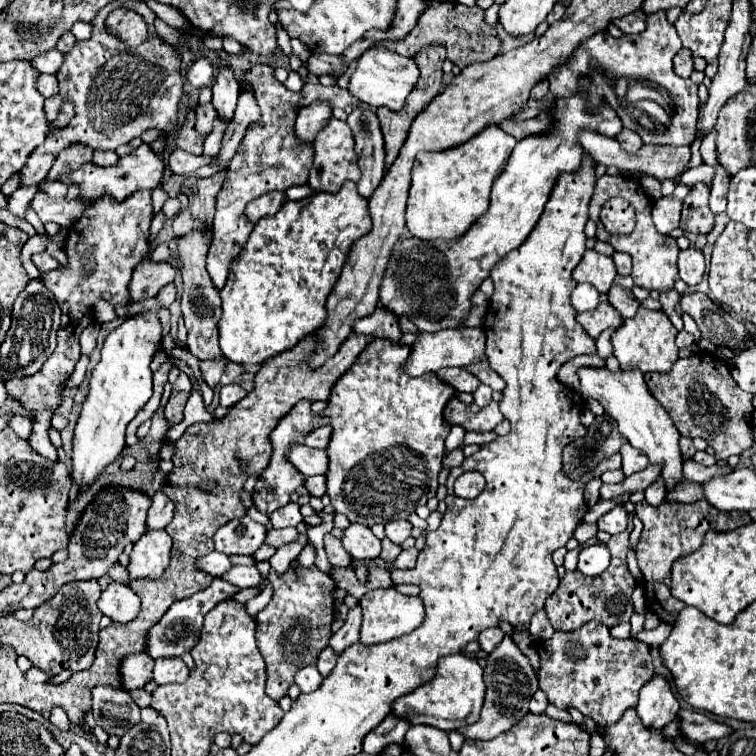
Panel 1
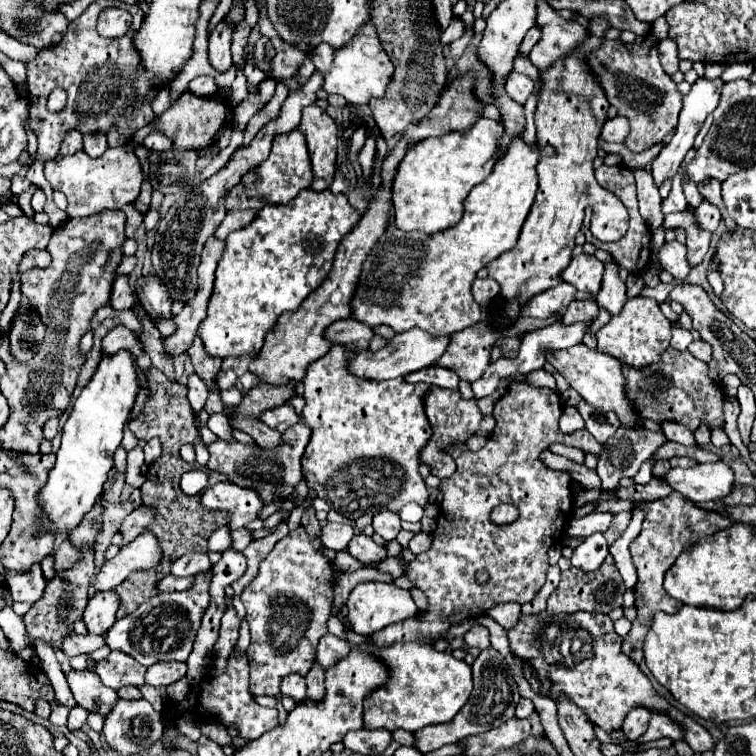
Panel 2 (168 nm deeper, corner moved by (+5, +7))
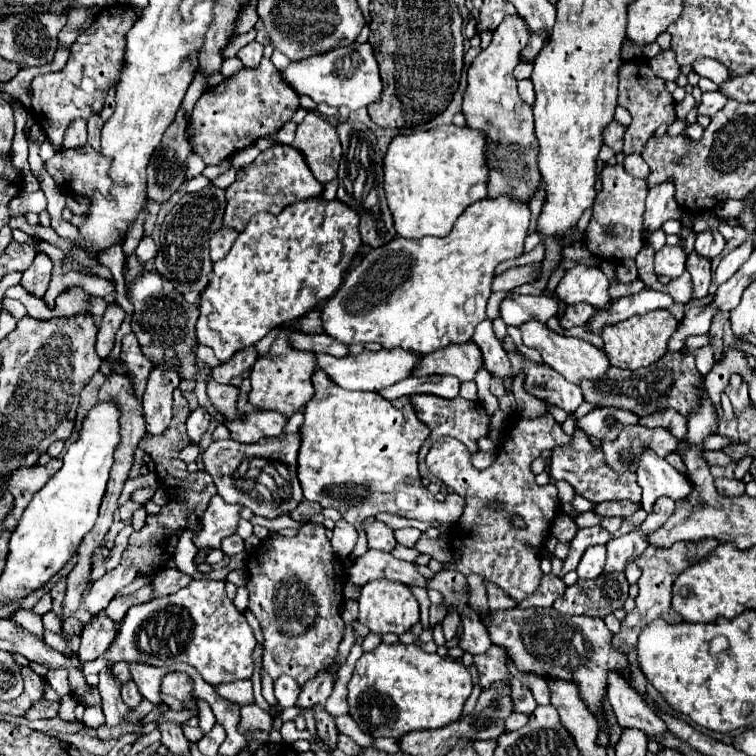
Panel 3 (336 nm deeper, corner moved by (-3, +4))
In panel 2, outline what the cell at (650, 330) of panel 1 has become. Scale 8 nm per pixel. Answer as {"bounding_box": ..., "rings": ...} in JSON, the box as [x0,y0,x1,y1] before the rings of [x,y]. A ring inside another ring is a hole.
{"bounding_box":[596,297,672,369],"rings":[[[634,297],[626,301],[626,305],[622,307],[618,315],[610,317],[610,321],[596,331],[598,351],[604,351],[616,357],[624,365],[642,369],[650,363],[656,363],[660,359],[660,353],[666,351],[666,347],[670,345],[670,337],[672,337],[670,327],[672,327],[670,321],[662,315],[660,305],[654,299]]]}

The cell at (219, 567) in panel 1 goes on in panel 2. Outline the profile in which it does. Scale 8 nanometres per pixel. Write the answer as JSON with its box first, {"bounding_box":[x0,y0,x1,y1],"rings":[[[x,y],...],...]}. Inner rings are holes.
{"bounding_box":[170,553,212,577],"rings":[[[186,553],[184,557],[180,557],[178,561],[172,563],[170,575],[192,577],[192,575],[198,575],[198,573],[208,571],[210,567],[212,565],[210,565],[210,559],[208,559],[206,553]]]}

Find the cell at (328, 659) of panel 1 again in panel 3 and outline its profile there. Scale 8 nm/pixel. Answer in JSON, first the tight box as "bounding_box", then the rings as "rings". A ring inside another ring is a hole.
{"bounding_box":[306,704,338,748],"rings":[[[316,704],[312,708],[306,708],[306,710],[312,710],[314,714],[314,720],[316,720],[316,728],[318,728],[318,736],[330,744],[334,748],[336,740],[338,740],[338,730],[336,730],[336,724],[334,724],[334,716],[326,712],[326,708],[322,704]]]}

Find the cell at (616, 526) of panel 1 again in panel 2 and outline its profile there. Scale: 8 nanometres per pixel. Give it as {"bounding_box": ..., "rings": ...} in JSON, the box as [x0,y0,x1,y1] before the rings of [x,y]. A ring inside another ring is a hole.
{"bounding_box":[566,513,614,537],"rings":[[[590,513],[584,517],[570,517],[566,523],[566,533],[570,537],[588,537],[592,533],[604,533],[610,527],[614,515],[610,513]]]}

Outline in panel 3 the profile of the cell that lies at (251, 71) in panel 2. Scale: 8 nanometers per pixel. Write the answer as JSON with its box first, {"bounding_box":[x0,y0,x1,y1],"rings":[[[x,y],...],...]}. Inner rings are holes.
{"bounding_box":[238,40,264,68],"rings":[[[254,40],[238,52],[238,58],[244,62],[246,68],[258,68],[260,60],[262,60],[262,50],[264,50],[264,46]]]}

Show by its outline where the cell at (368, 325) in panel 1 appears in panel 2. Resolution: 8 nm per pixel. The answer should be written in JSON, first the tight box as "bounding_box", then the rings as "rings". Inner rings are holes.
{"bounding_box":[324,319,374,351],"rings":[[[342,319],[326,327],[324,335],[332,345],[340,343],[350,351],[362,351],[368,349],[370,339],[374,337],[374,329],[366,327],[364,323],[358,323],[356,319]]]}

